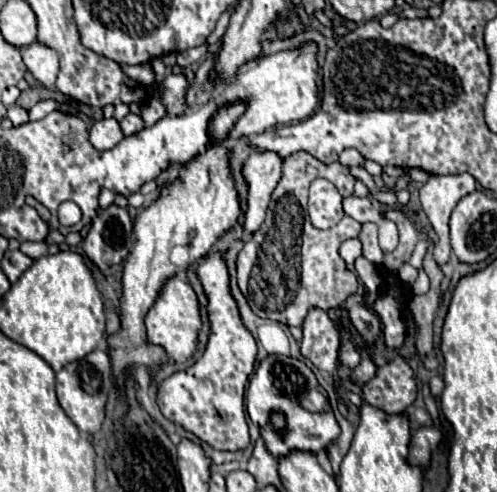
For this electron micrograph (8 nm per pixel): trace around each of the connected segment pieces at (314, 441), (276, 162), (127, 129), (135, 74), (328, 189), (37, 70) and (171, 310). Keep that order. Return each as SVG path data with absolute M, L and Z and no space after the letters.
M269 354L253 372L247 388L247 412L259 426L267 450L275 456L287 456L291 450L317 452L327 448L339 436L339 424L327 402L327 392L319 386L311 368L291 356Z
M271 150L265 154L253 152L243 166L243 176L249 184L247 212L245 212L245 234L253 234L265 220L269 198L281 180L283 158L277 158Z
M129 112L129 114L121 120L121 130L123 130L125 136L131 136L131 134L143 130L143 126L145 126L143 118L141 118L139 114L133 114L133 112Z
M121 65L124 73L144 86L149 86L154 81L154 72L151 65Z
M317 178L309 188L309 218L315 228L331 228L343 218L341 200L337 200L337 188L325 180Z
M31 42L29 46L21 48L23 62L31 70L31 74L47 88L55 88L55 78L59 72L59 58L57 52L41 42Z
M179 276L169 278L153 304L153 308L145 316L145 326L147 326L147 338L151 344L159 344L167 350L167 356L173 358L175 362L185 362L191 358L197 350L197 336L201 330L201 310L199 310L199 300L193 288L183 282Z

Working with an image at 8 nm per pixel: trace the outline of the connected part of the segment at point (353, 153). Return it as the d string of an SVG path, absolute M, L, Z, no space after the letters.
M347 148L339 154L339 162L345 166L361 166L365 162L365 158L355 148Z

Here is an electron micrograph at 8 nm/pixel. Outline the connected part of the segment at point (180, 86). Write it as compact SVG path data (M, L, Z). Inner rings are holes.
M167 74L163 80L163 102L167 106L169 114L183 114L185 110L185 90L187 90L187 78L183 74Z

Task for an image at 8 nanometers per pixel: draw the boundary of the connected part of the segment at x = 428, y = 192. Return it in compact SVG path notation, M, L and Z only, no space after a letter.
M447 174L429 176L429 180L419 190L423 212L427 214L439 240L435 244L435 260L443 266L451 258L449 244L449 216L457 202L475 190L475 178L471 174Z

